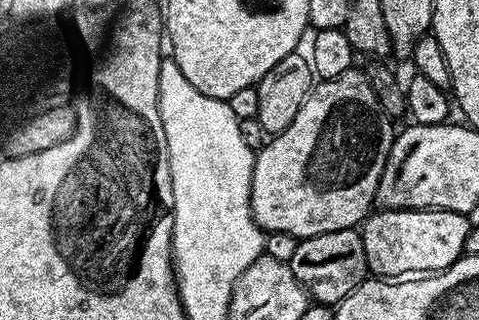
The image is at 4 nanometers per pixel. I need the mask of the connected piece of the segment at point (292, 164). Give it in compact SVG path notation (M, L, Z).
M350 67L333 80L320 80L302 102L298 114L294 114L294 122L275 133L255 153L250 194L252 219L265 233L285 232L297 238L330 234L330 230L356 228L369 215L390 154L394 127L374 94L367 71L359 72L358 68Z

